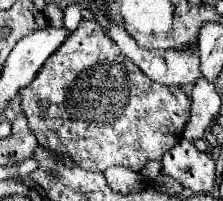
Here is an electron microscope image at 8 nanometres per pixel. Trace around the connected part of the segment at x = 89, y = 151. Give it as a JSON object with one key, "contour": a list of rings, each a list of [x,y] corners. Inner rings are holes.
{"contour":[[[83,19],[65,45],[61,45],[61,49],[45,61],[33,83],[21,89],[21,99],[21,109],[29,119],[29,129],[37,137],[39,145],[49,151],[69,155],[81,169],[97,173],[103,173],[111,165],[123,165],[139,173],[151,159],[161,161],[163,153],[173,149],[181,139],[191,109],[191,99],[177,85],[167,87],[151,81],[131,59],[121,53],[115,41],[103,33],[99,23],[87,19]]]}

